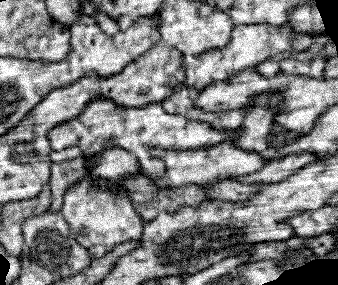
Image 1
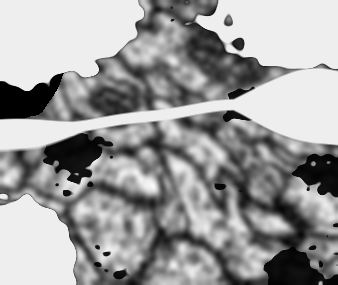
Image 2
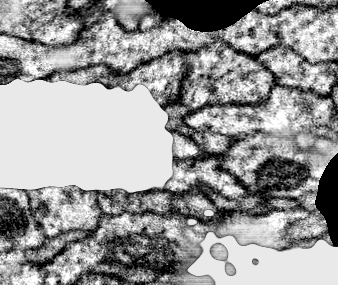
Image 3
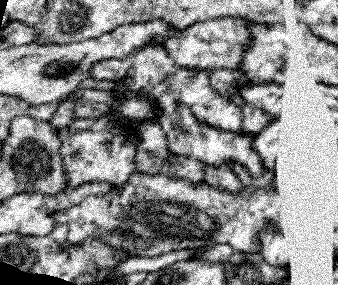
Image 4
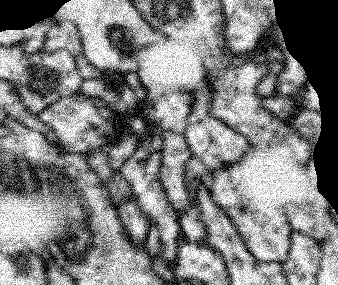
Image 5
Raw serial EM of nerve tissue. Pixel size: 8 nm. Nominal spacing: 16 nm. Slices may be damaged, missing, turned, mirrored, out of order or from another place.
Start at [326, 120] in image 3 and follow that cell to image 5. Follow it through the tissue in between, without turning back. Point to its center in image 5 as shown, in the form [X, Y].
[264, 283]

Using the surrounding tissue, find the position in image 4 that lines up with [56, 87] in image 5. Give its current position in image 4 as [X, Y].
[45, 150]

